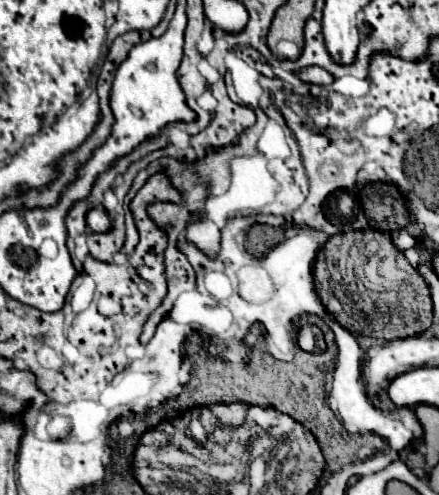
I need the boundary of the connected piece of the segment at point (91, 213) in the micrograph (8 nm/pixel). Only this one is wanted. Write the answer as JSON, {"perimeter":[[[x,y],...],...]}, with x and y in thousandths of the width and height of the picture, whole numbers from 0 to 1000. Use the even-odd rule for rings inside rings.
{"perimeter":[[[205,420],[196,428],[196,453],[214,469],[241,469],[251,461],[251,440],[246,440],[241,424],[232,424],[232,420]]]}

